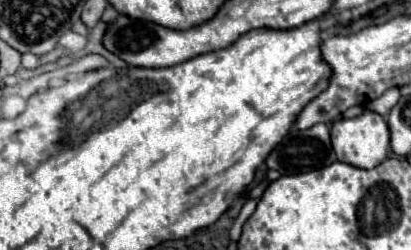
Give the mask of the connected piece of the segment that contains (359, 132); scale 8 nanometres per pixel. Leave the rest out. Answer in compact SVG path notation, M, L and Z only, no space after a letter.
M366 110L360 116L350 118L350 120L348 118L336 120L330 126L330 136L332 136L332 148L336 152L336 158L340 162L346 162L346 164L352 164L352 166L364 168L364 170L370 170L370 168L378 166L390 150L388 122L378 112L372 112L372 110Z

